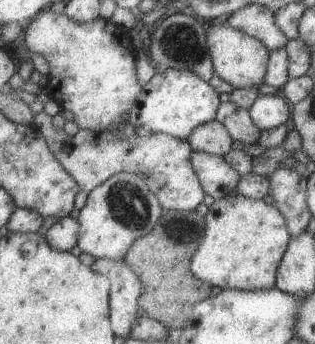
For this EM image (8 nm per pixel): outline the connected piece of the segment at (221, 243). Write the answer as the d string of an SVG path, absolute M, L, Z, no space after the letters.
M239 193L227 194L213 200L205 216L205 237L192 259L192 272L203 281L216 285L222 290L269 289L275 285L277 266L291 234L285 227L285 218L268 200L254 200Z

